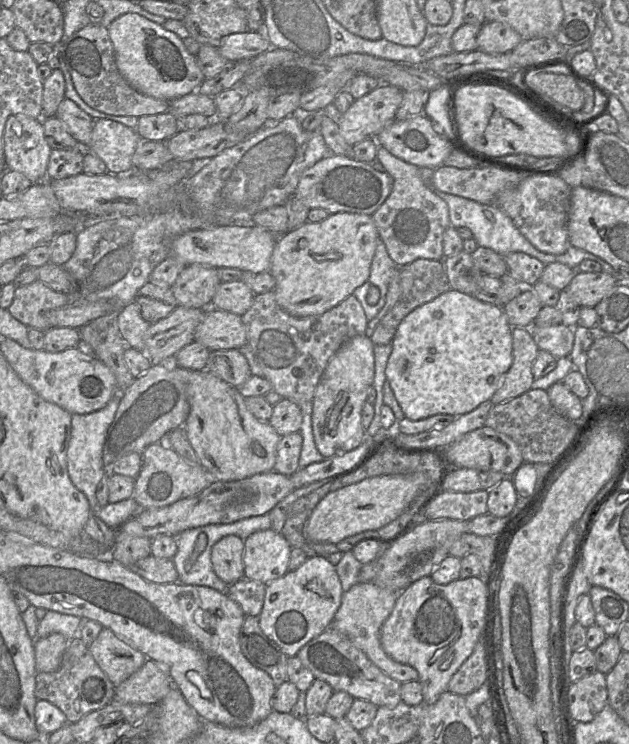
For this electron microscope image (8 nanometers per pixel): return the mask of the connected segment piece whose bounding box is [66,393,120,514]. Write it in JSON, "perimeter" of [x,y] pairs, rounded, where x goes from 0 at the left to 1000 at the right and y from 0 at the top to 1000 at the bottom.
{"perimeter":[[[191,528],[181,531],[167,547],[140,556],[113,558],[113,586],[107,603],[108,637],[119,652],[140,671],[146,691],[157,687],[153,669],[154,652],[164,637],[162,606],[173,573],[176,571],[189,546]]]}

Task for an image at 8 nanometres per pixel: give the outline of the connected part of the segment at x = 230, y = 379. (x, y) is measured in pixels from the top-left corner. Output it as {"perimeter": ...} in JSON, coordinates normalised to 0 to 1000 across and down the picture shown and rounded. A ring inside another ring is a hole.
{"perimeter":[[[378,469],[334,472],[326,497],[374,520],[401,504],[393,483]]]}

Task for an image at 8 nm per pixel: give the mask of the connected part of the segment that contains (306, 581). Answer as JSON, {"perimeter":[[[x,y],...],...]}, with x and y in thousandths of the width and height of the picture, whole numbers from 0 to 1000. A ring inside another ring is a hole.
{"perimeter":[[[514,749],[490,750],[474,765],[459,766],[423,785],[420,810],[410,828],[413,844],[458,883],[471,882],[486,864],[525,843],[545,797],[533,761]],[[498,781],[514,786],[510,797],[493,792]]]}

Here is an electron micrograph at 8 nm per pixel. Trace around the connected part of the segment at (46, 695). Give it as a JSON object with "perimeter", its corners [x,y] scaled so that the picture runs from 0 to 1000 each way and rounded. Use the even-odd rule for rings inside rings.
{"perimeter":[[[124,855],[110,862],[94,898],[83,903],[59,903],[56,935],[60,941],[75,941],[91,949],[107,964],[108,972],[126,969],[134,961],[161,953],[176,945],[183,934],[183,922],[162,902],[145,880],[140,868]]]}

